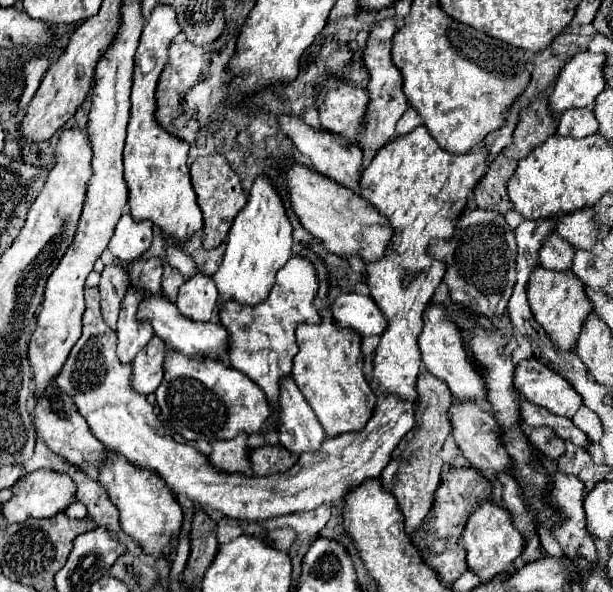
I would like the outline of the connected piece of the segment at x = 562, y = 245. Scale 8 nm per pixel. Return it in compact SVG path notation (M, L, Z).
M554 232L552 236L548 236L540 250L540 264L554 272L568 272L572 270L572 256L574 248L566 240L560 240L560 236L556 236Z

